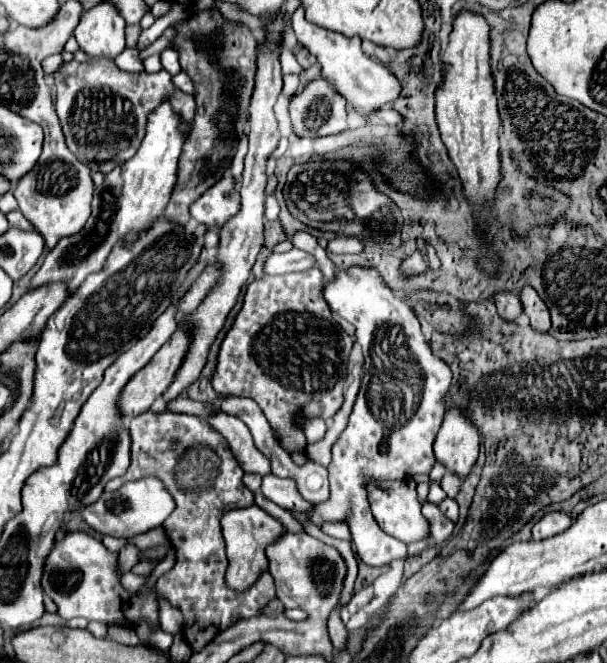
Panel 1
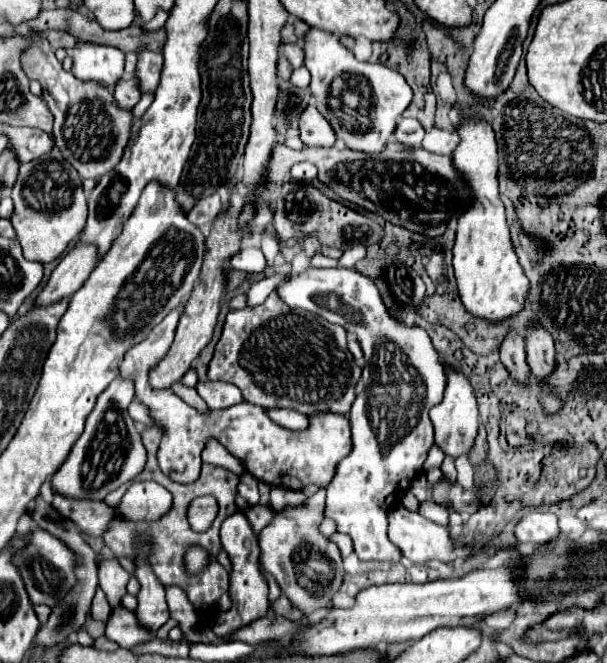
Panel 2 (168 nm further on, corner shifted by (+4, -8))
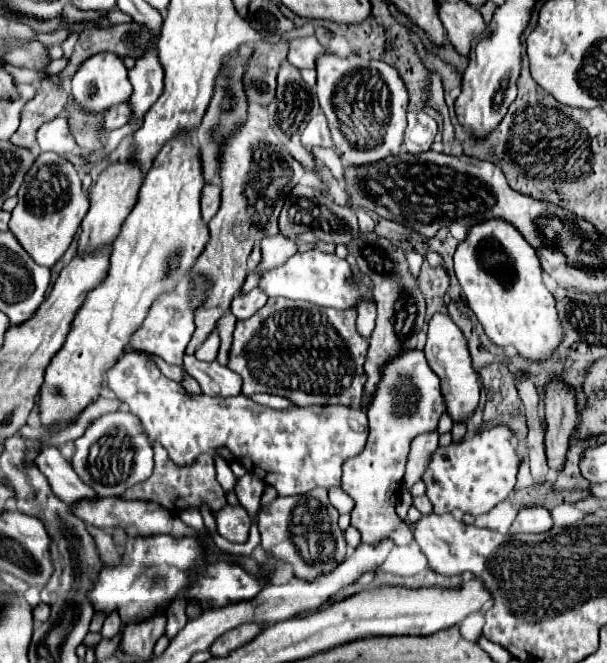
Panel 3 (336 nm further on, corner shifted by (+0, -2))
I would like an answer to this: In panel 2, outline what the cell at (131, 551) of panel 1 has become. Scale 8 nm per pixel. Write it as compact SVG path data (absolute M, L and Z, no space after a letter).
M105 558L99 562L99 586L109 600L111 612L119 606L121 596L127 594L125 586L127 586L129 578L131 578L131 574L121 568L117 558Z

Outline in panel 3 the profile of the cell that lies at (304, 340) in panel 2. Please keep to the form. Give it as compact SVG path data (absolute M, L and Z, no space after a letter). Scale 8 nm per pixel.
M269 298L267 304L247 320L237 320L233 332L233 344L229 350L229 368L243 378L243 394L253 396L259 392L289 398L295 406L361 406L365 384L365 352L369 342L355 330L357 312L337 312L331 308L317 308L299 300Z

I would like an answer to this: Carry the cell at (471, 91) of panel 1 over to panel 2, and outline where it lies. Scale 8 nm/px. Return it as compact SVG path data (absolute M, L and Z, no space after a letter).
M483 120L461 122L461 142L453 152L453 164L473 190L473 204L459 218L457 238L453 246L453 270L459 298L465 310L491 324L499 324L519 314L529 294L529 280L517 260L509 232L505 206L497 186L497 142L493 128Z

